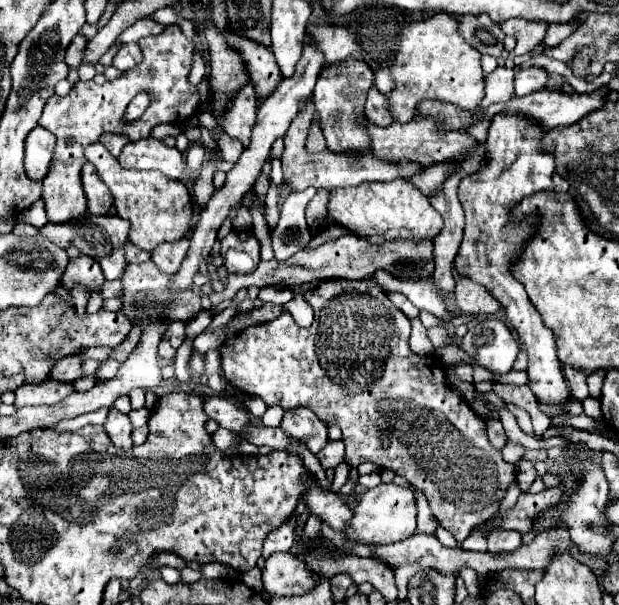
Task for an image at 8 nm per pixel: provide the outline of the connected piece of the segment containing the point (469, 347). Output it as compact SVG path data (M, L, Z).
M482 320L468 328L460 348L482 368L500 376L512 370L518 342L500 320Z

